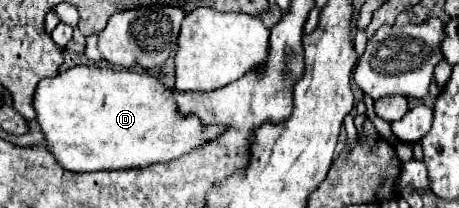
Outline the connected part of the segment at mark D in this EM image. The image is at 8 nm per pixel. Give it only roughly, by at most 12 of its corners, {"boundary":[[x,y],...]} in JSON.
{"boundary":[[76,65],[34,95],[76,173],[172,161],[224,125],[146,71]]}

